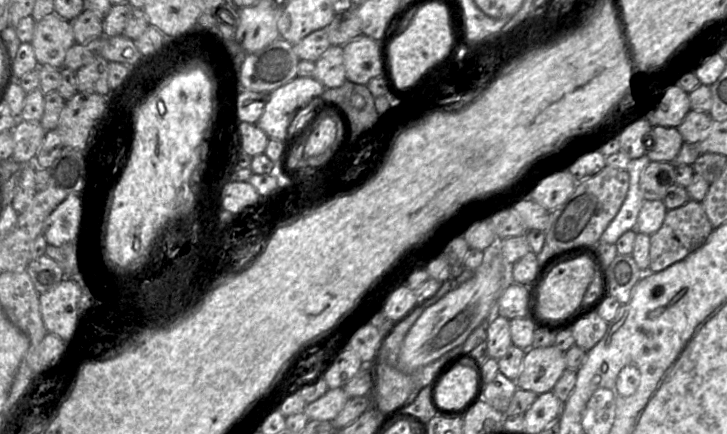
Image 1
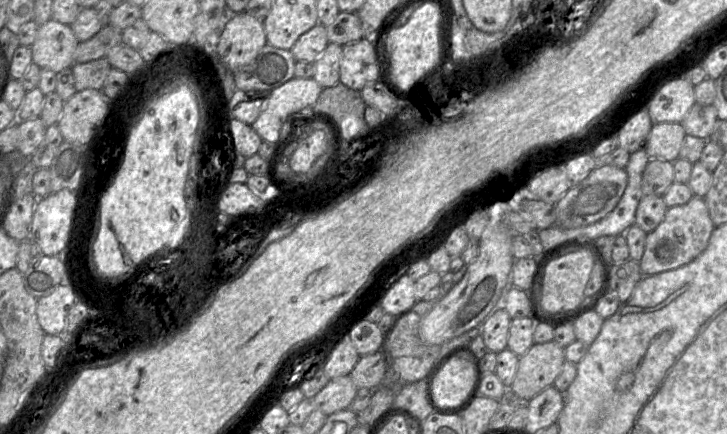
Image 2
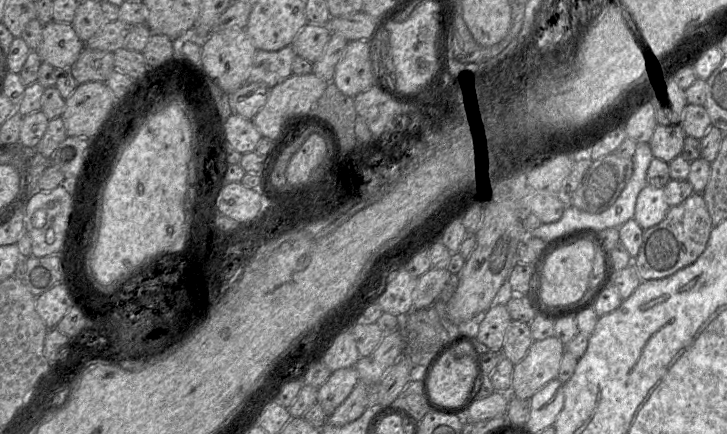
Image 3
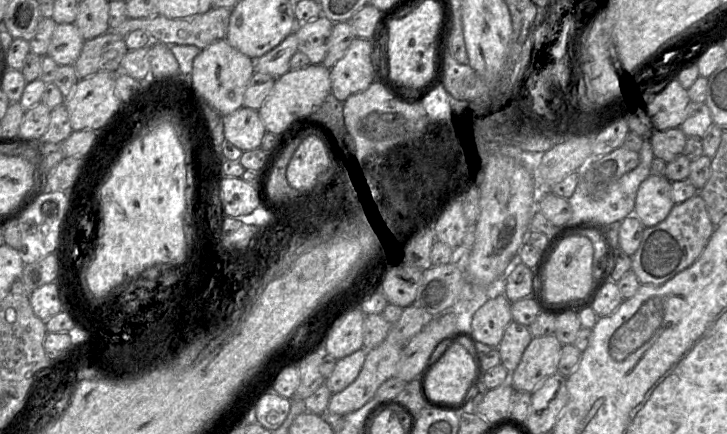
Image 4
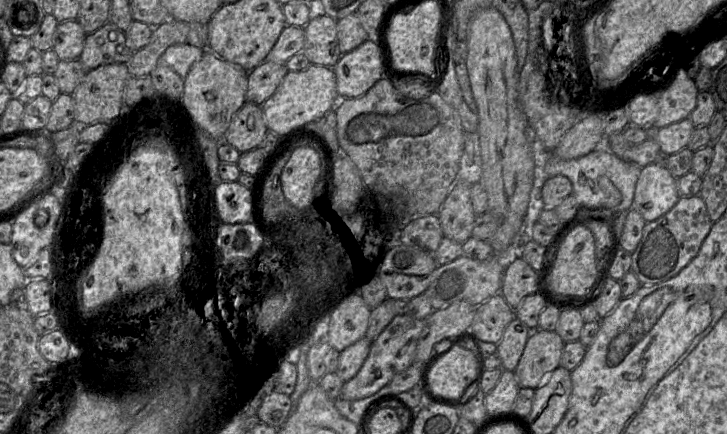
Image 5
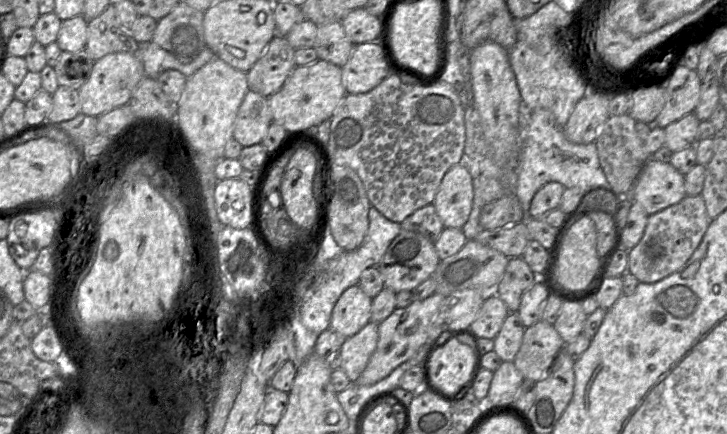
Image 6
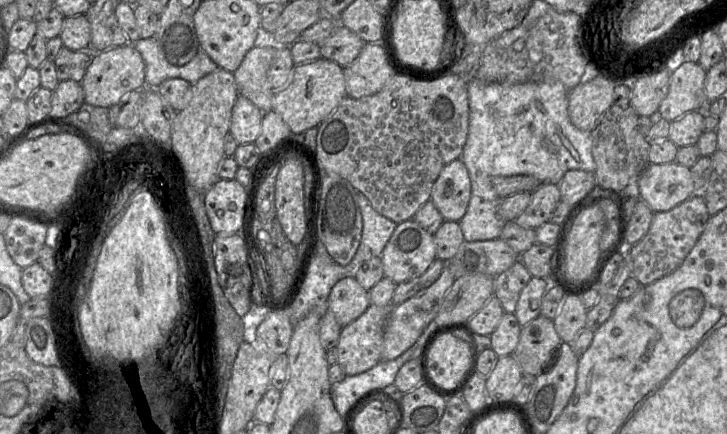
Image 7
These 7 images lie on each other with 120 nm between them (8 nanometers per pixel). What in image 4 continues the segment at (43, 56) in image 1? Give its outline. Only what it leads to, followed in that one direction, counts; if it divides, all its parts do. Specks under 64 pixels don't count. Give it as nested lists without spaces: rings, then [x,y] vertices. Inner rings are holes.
[[[56,24],[47,56],[57,65],[74,65],[79,57],[85,40],[75,24]]]

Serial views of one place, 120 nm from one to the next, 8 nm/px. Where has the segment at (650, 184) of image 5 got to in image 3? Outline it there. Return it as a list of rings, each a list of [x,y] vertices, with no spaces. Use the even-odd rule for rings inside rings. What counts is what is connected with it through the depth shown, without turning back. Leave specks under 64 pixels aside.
[[[647,184],[638,194],[634,219],[642,229],[648,229],[660,223],[669,208],[663,187]]]

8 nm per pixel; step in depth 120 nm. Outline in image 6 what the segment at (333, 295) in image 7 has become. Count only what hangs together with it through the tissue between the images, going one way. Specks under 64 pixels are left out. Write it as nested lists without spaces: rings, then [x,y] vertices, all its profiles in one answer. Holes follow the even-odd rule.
[[[358,285],[347,288],[332,310],[330,329],[348,338],[371,321],[372,298]]]

